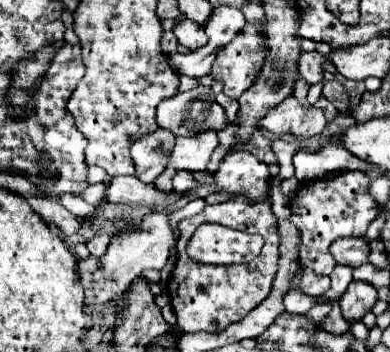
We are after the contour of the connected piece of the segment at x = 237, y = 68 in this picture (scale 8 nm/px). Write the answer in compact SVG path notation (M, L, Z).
M247 23L245 29L225 45L215 61L211 75L223 81L223 93L231 99L239 99L243 91L247 91L265 61L265 41L263 41L263 25Z

